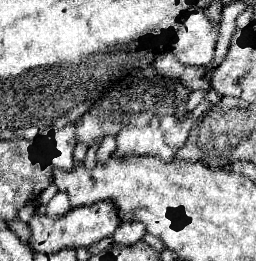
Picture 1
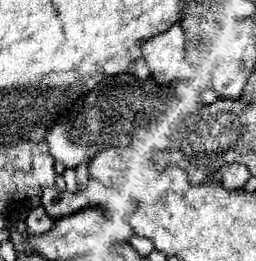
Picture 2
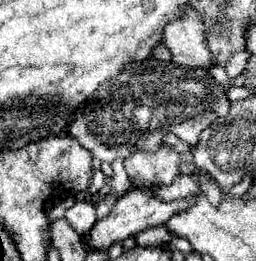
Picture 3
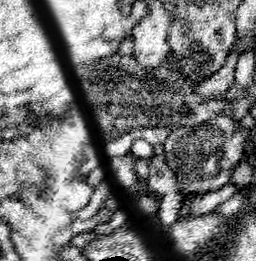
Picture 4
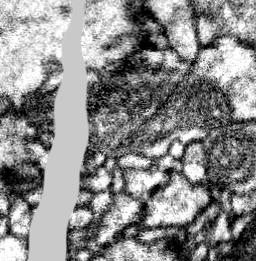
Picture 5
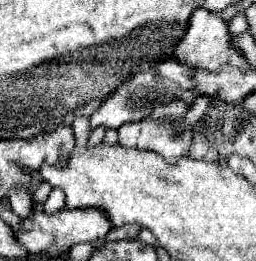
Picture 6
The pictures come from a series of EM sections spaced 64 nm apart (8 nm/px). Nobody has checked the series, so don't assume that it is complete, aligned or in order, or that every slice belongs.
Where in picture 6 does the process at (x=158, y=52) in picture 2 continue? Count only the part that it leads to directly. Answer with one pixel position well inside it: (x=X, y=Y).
(x=199, y=49)

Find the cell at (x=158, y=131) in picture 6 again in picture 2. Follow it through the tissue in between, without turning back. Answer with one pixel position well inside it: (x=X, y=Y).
(x=114, y=163)

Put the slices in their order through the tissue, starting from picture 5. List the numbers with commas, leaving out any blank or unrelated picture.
5, 4, 3, 2, 1, 6

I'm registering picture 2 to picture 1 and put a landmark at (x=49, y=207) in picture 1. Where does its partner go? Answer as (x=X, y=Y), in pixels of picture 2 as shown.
(x=27, y=218)

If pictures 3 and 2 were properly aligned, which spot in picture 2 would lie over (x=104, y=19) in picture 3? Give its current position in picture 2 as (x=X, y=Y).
(x=78, y=26)

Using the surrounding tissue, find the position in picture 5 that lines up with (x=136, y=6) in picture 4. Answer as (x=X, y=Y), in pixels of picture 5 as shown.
(x=172, y=6)

